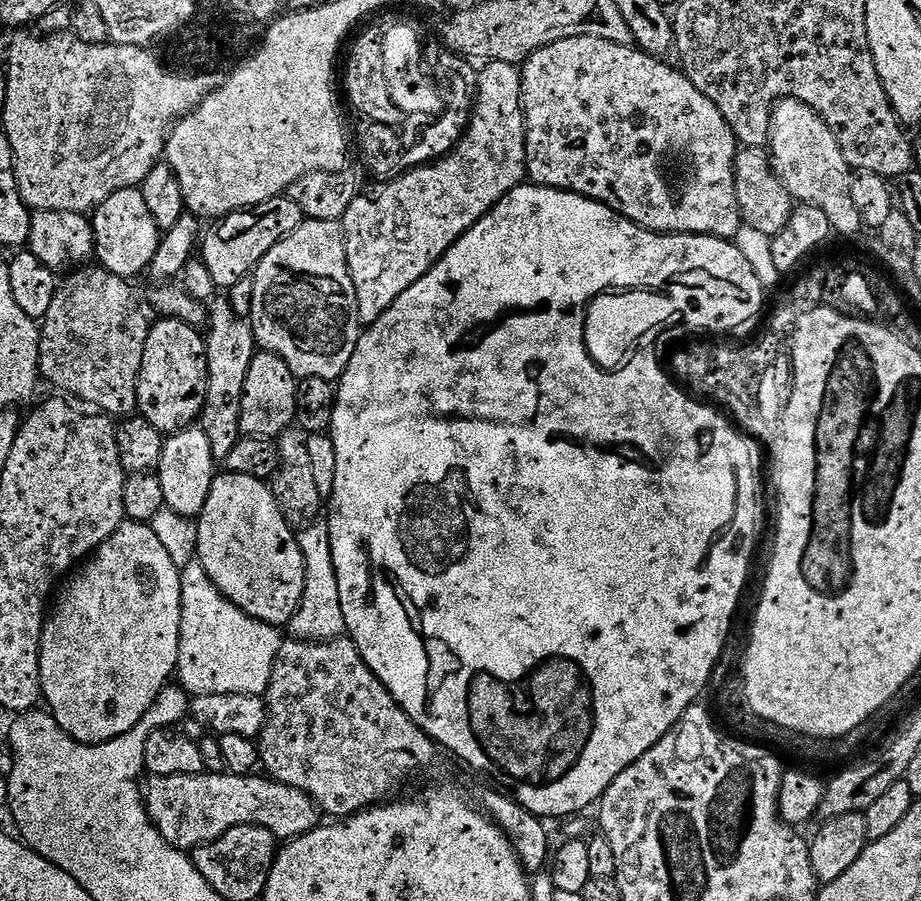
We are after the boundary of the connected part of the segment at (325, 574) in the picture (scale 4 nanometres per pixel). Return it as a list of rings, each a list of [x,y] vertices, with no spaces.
[[[313,522],[301,527],[298,539],[304,559],[304,592],[300,606],[288,625],[288,630],[291,631],[289,633],[304,640],[339,639],[347,628],[342,615],[341,592],[338,590],[338,574],[334,570],[327,523]]]

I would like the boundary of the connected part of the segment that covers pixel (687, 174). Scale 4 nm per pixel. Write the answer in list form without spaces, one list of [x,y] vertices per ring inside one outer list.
[[[566,38],[554,42],[550,46],[540,48],[534,55],[529,56],[522,65],[520,73],[520,103],[524,105],[524,145],[528,167],[526,176],[540,188],[558,188],[562,192],[575,192],[578,196],[586,196],[589,200],[597,200],[607,208],[614,209],[619,216],[625,216],[633,224],[641,224],[651,232],[666,232],[669,234],[691,234],[694,236],[718,236],[721,238],[735,237],[735,232],[742,228],[738,202],[734,194],[734,174],[732,161],[738,151],[727,122],[722,114],[703,96],[690,82],[683,71],[663,64],[663,59],[641,52],[635,46],[618,46],[614,42],[606,42],[602,38]]]

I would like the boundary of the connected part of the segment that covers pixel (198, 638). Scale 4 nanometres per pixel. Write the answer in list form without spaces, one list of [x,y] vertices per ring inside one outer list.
[[[192,558],[192,561],[185,566],[184,573],[178,576],[178,582],[182,586],[182,618],[178,622],[180,653],[176,663],[180,687],[193,697],[202,695],[263,697],[268,690],[270,674],[274,670],[272,661],[278,658],[278,650],[285,642],[285,637],[280,636],[281,629],[275,624],[264,624],[261,620],[255,620],[253,616],[247,616],[242,609],[231,604],[214,586],[199,559]]]

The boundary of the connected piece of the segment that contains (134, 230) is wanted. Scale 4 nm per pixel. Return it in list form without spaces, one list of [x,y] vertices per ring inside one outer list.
[[[139,187],[118,190],[99,204],[90,216],[92,240],[96,243],[99,267],[116,276],[133,278],[147,273],[148,264],[154,258],[162,237],[161,225],[150,214]]]

